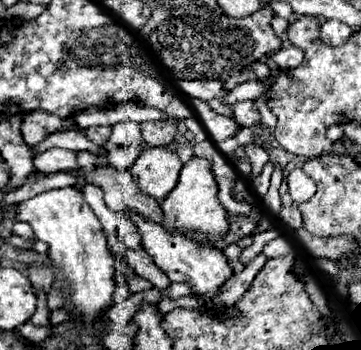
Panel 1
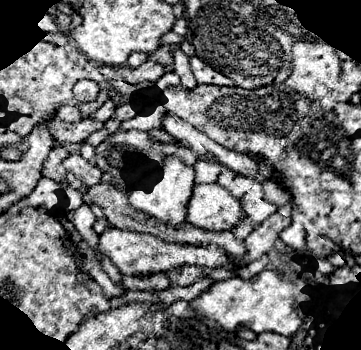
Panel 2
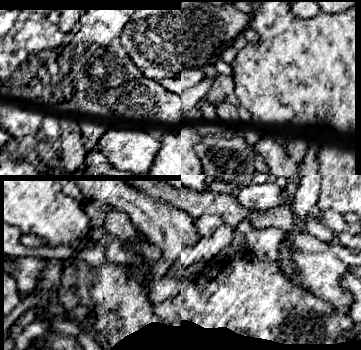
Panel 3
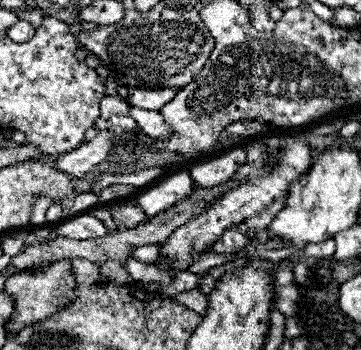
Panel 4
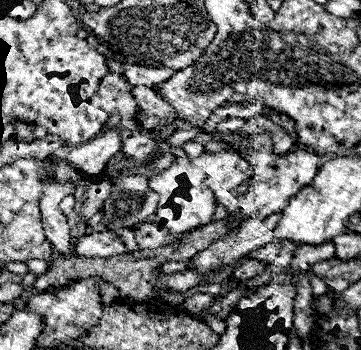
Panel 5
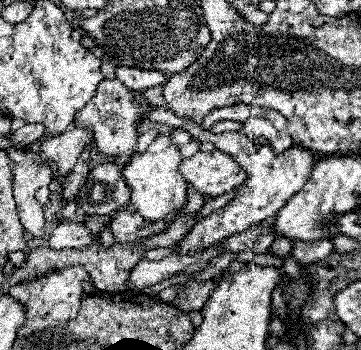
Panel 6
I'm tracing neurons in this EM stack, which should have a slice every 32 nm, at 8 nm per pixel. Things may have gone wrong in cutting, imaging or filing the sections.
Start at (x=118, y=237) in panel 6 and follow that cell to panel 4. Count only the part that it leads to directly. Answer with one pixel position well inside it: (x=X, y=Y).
(x=129, y=216)

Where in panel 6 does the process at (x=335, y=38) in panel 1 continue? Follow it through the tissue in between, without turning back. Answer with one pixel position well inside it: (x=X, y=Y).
(x=17, y=13)

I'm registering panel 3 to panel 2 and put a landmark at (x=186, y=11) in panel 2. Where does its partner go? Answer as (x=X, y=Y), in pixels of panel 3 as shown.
(x=234, y=40)

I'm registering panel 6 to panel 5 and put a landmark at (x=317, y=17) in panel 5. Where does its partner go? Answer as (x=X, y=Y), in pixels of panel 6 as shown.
(x=311, y=18)

